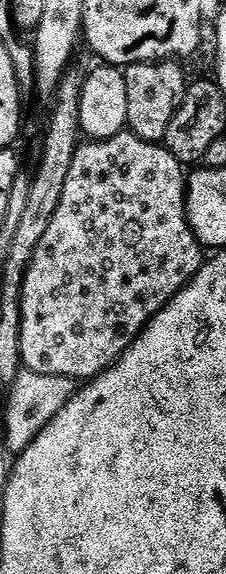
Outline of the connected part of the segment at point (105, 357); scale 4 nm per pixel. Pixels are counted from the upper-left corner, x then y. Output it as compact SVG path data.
M128 130L106 140L86 139L78 143L75 162L71 162L71 171L67 173L67 182L63 185L63 198L59 198L59 210L55 210L55 218L51 218L47 234L43 234L39 246L35 246L35 254L29 269L25 271L25 281L21 284L21 362L28 371L66 376L78 382L94 380L131 347L137 335L149 324L149 319L159 314L159 310L163 310L171 298L178 296L203 263L203 246L189 225L189 217L185 215L186 195L186 169L175 158L175 154L165 149L164 143L152 144Z

